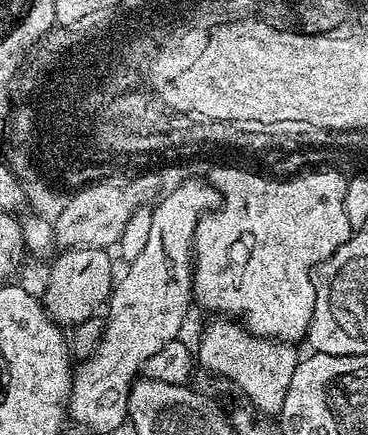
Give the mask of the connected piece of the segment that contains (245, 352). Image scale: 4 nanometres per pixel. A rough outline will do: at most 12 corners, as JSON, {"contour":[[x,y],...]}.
{"contour":[[214,322],[203,371],[235,382],[262,416],[281,415],[298,346]]}

